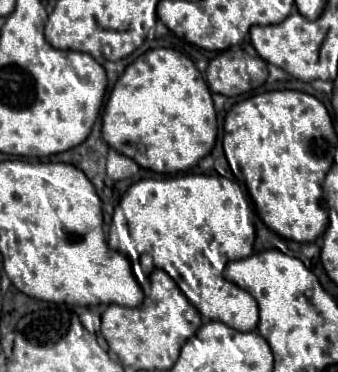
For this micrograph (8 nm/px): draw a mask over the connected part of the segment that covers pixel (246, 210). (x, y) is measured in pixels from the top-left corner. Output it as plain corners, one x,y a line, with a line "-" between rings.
185,174
147,178
133,184
120,198
112,217
108,246
129,256
140,285
148,281
150,272
157,266
177,282
187,300
205,318
221,320
241,332
251,332
259,322
257,302
239,286
224,284
228,280
223,272
229,260
249,258
253,254
253,218
255,210
250,199
239,184
223,176

